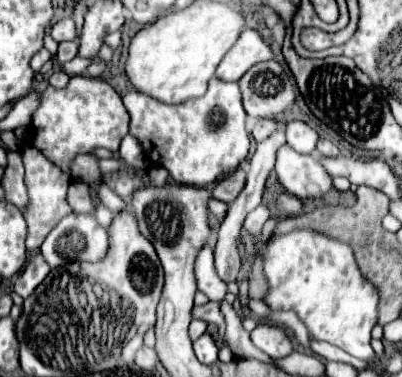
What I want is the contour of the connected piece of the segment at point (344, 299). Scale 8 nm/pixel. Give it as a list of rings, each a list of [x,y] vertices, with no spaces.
[[[294,229],[270,239],[262,255],[262,269],[268,283],[264,303],[270,309],[294,311],[314,341],[336,345],[356,359],[376,361],[370,333],[378,323],[378,287],[360,273],[346,243],[330,239],[320,231]]]

